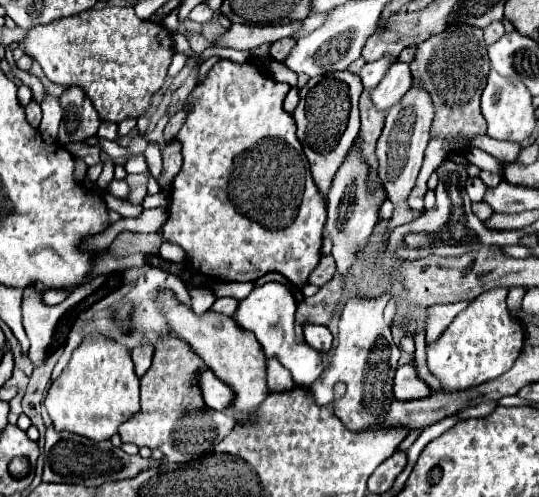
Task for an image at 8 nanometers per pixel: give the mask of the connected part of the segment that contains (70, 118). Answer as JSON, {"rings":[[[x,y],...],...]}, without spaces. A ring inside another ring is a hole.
{"rings":[[[79,87],[65,89],[59,101],[63,109],[63,121],[59,127],[61,145],[71,141],[85,141],[97,135],[101,119],[95,107],[91,105],[91,99]]]}

